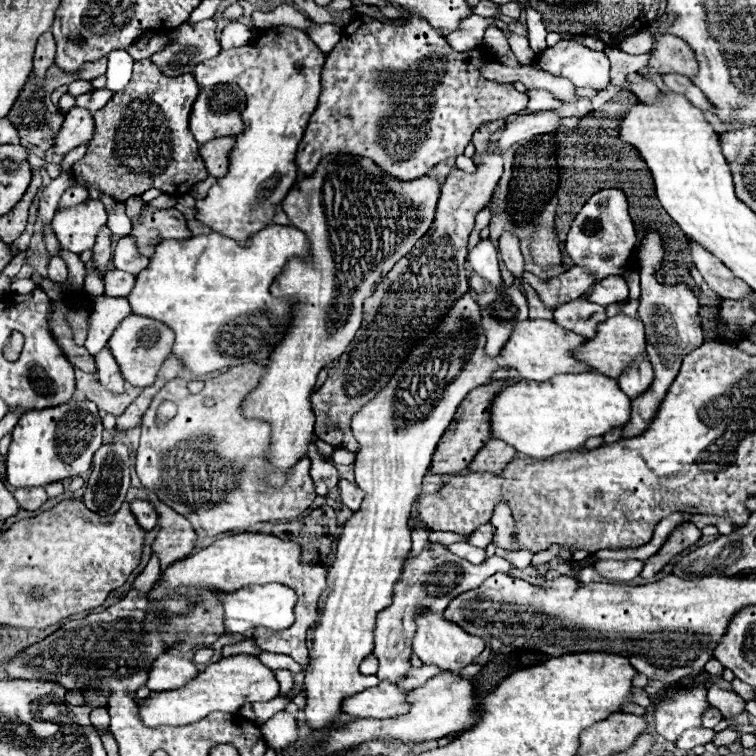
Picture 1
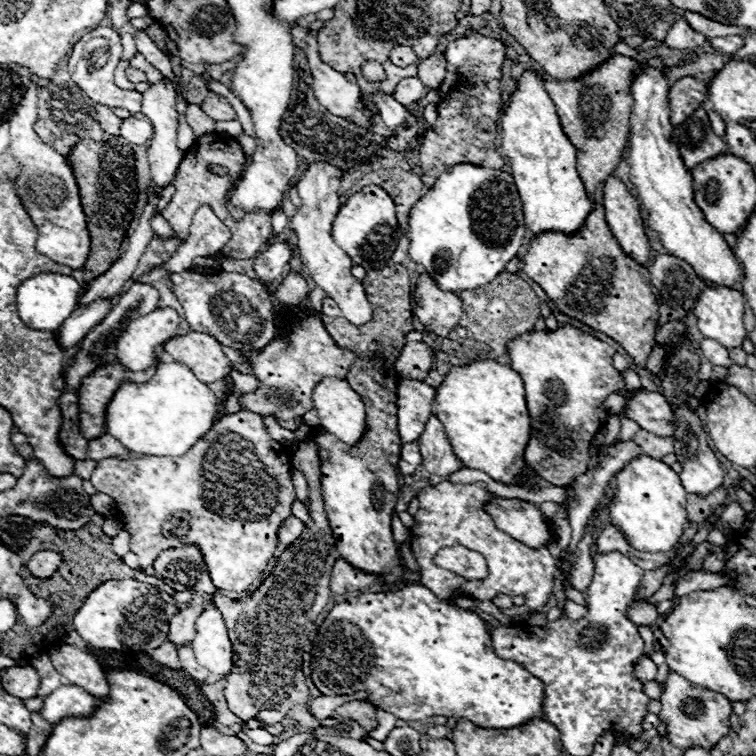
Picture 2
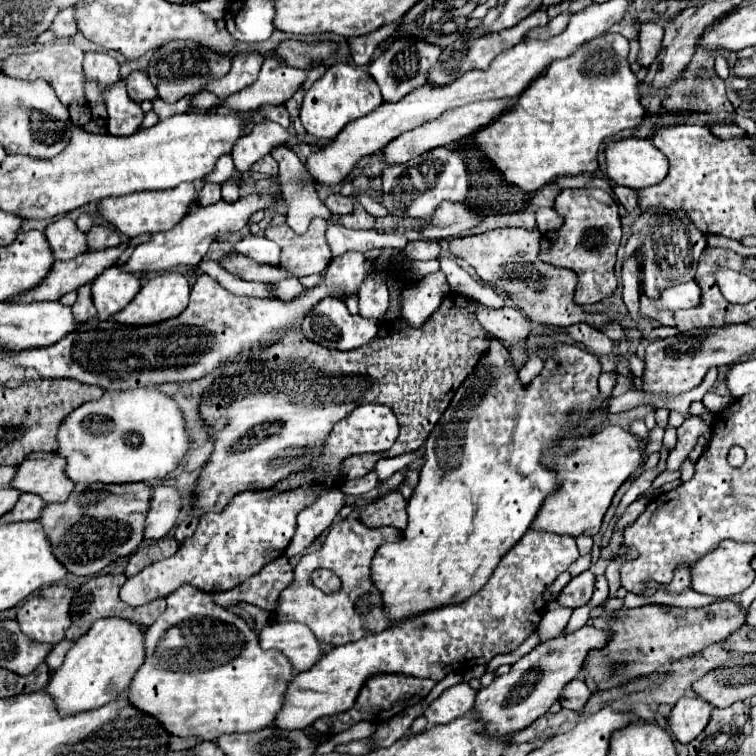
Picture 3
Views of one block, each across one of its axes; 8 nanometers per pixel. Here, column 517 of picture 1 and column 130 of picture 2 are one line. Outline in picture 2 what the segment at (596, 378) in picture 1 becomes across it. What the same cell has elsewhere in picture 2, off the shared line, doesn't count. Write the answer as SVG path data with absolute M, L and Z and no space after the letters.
M180 362L160 364L154 378L136 384L124 382L114 394L106 412L106 430L130 452L146 456L182 456L214 426L220 414L220 400Z

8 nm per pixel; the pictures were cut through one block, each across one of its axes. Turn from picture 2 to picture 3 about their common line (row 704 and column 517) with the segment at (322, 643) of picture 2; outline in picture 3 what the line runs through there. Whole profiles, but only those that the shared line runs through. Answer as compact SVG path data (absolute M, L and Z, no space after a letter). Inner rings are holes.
M538 336L538 342L544 344L548 352L546 384L532 384L532 390L524 388L508 350L500 340L492 340L488 354L456 390L448 410L428 436L424 444L426 462L420 472L420 482L408 500L408 526L402 532L402 542L380 546L370 564L372 582L382 596L382 608L390 624L442 606L460 604L480 592L502 556L530 528L544 498L558 488L556 474L540 464L540 456L560 440L564 430L576 426L578 418L592 414L592 410L600 406L596 400L602 370L598 358L578 346L550 344L550 336ZM576 406L580 410L568 414L568 410Z

